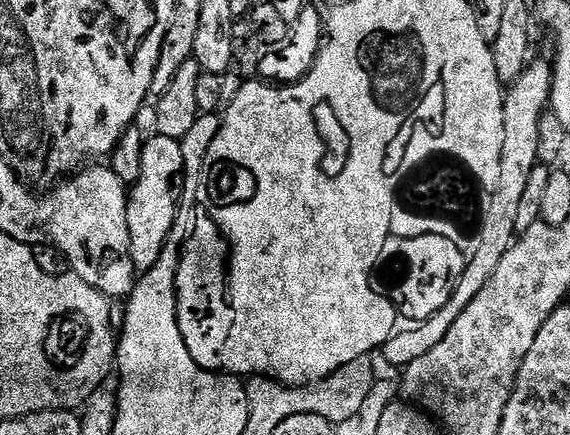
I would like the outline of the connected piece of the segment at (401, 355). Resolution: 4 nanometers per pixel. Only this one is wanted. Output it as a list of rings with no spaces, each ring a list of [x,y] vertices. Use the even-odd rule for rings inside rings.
[[[532,61],[527,71],[506,91],[503,100],[503,115],[505,116],[505,136],[501,144],[501,176],[497,180],[497,188],[486,199],[479,233],[477,252],[470,254],[467,267],[461,280],[451,291],[451,299],[429,320],[400,329],[388,342],[381,347],[381,355],[391,366],[406,368],[413,360],[421,360],[453,328],[457,316],[473,304],[477,292],[489,284],[493,272],[497,272],[497,264],[501,264],[501,256],[509,252],[517,237],[517,211],[521,209],[521,196],[525,193],[525,184],[529,184],[529,176],[539,162],[537,154],[538,125],[541,116],[548,109],[551,92],[552,63],[550,61]]]

